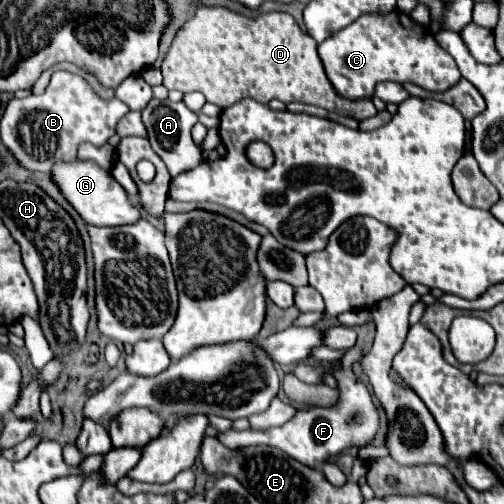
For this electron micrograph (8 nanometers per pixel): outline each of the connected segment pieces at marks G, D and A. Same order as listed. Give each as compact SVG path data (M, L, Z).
M60 162L50 172L54 184L62 192L62 196L70 202L70 206L80 214L80 218L90 226L122 226L122 224L134 224L140 218L138 208L134 208L128 200L128 194L124 188L114 180L114 176L108 170L102 170L94 162Z
M202 6L178 30L162 62L164 86L180 92L202 92L208 102L228 108L248 96L268 104L272 98L282 102L304 102L330 112L364 120L376 116L372 100L344 100L328 82L316 52L316 42L306 36L296 20L286 12L268 12L248 18L224 6Z
M152 98L148 106L142 110L142 120L148 130L148 140L152 144L152 150L162 158L172 178L176 178L180 172L196 168L202 162L202 152L192 140L192 126L198 122L198 116L184 102L172 102L170 98L166 100Z

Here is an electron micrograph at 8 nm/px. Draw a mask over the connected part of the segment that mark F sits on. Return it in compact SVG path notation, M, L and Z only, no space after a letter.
M356 347L349 349L342 360L342 370L334 372L338 380L338 390L340 390L340 404L328 406L328 408L310 408L310 410L298 410L292 420L278 428L270 430L228 430L220 432L218 440L228 446L228 448L244 448L244 446L274 446L280 448L282 452L288 452L288 456L300 460L302 464L308 464L310 468L320 468L328 458L338 456L344 448L348 446L364 446L368 444L374 434L378 432L378 412L372 404L372 398L366 390L366 386L352 374L352 365L360 358L360 350Z

